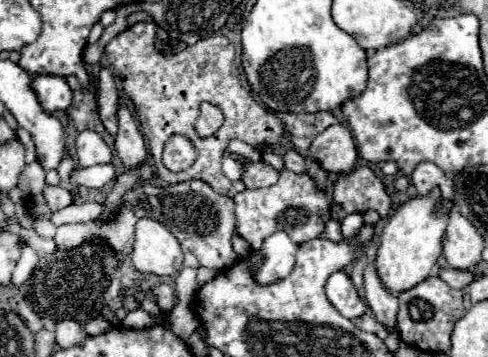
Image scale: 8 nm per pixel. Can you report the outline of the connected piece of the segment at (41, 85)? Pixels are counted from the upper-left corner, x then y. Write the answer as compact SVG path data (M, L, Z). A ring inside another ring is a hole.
M38 75L32 79L32 91L40 107L48 113L64 111L72 103L72 89L64 77L58 75Z

